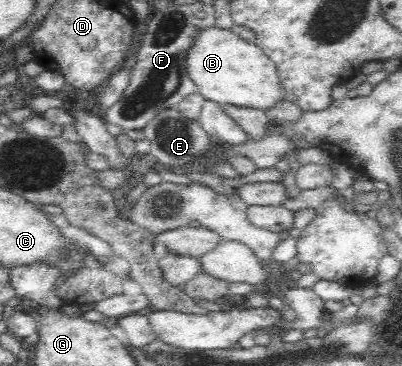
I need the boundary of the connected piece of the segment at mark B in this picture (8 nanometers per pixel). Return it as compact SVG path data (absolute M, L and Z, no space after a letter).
M216 25L197 29L185 55L185 66L196 92L207 101L266 110L283 99L278 71L271 58L254 41L245 41L230 29Z

